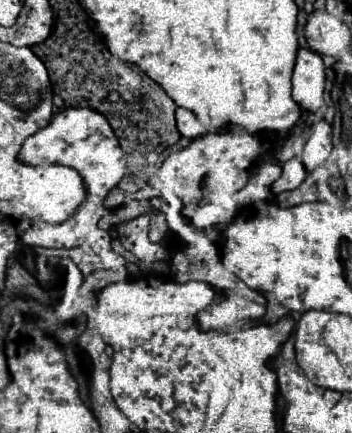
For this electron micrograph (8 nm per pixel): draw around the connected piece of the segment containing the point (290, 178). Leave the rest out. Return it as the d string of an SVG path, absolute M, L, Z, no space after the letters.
M292 158L292 160L284 162L284 164L282 164L282 176L272 184L272 194L280 194L280 192L284 192L284 190L294 190L294 188L298 188L298 186L304 182L306 174L308 174L308 172L304 170L300 158Z

